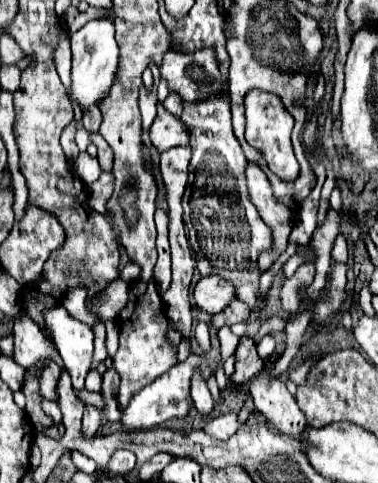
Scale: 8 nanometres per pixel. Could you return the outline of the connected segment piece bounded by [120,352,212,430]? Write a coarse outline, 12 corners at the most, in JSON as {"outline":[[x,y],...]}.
{"outline":[[192,352],[120,408],[124,430],[148,430],[186,416],[196,368]]}

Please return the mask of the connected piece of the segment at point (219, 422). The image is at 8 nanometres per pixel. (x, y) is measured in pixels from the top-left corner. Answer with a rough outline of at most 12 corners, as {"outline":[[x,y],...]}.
{"outline":[[236,414],[208,416],[202,430],[228,440],[240,424]]}

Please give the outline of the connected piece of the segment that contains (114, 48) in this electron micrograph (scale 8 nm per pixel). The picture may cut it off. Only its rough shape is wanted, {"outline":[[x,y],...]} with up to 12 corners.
{"outline":[[96,18],[70,36],[72,98],[106,96],[118,68],[114,22]]}

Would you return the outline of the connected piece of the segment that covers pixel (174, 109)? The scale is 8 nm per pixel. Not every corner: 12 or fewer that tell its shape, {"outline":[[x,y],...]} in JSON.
{"outline":[[170,92],[164,106],[180,116],[182,98],[178,92]]}

